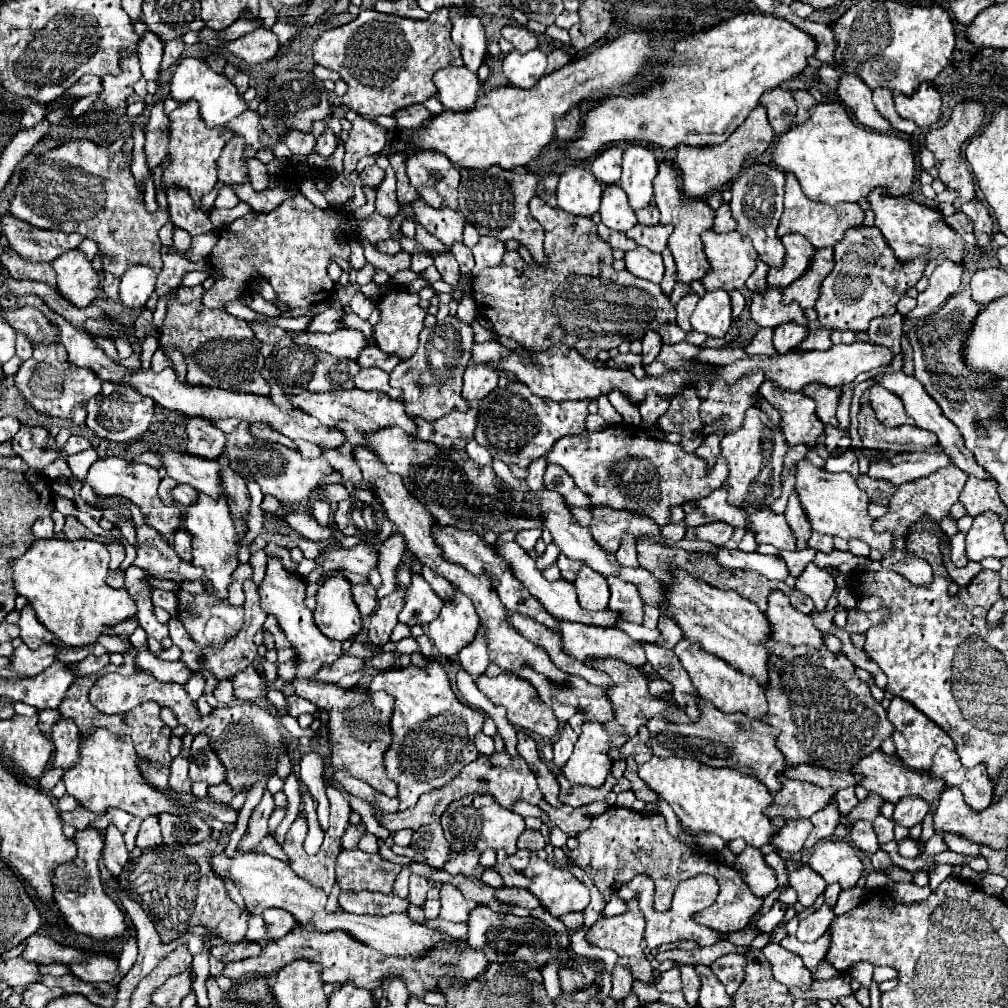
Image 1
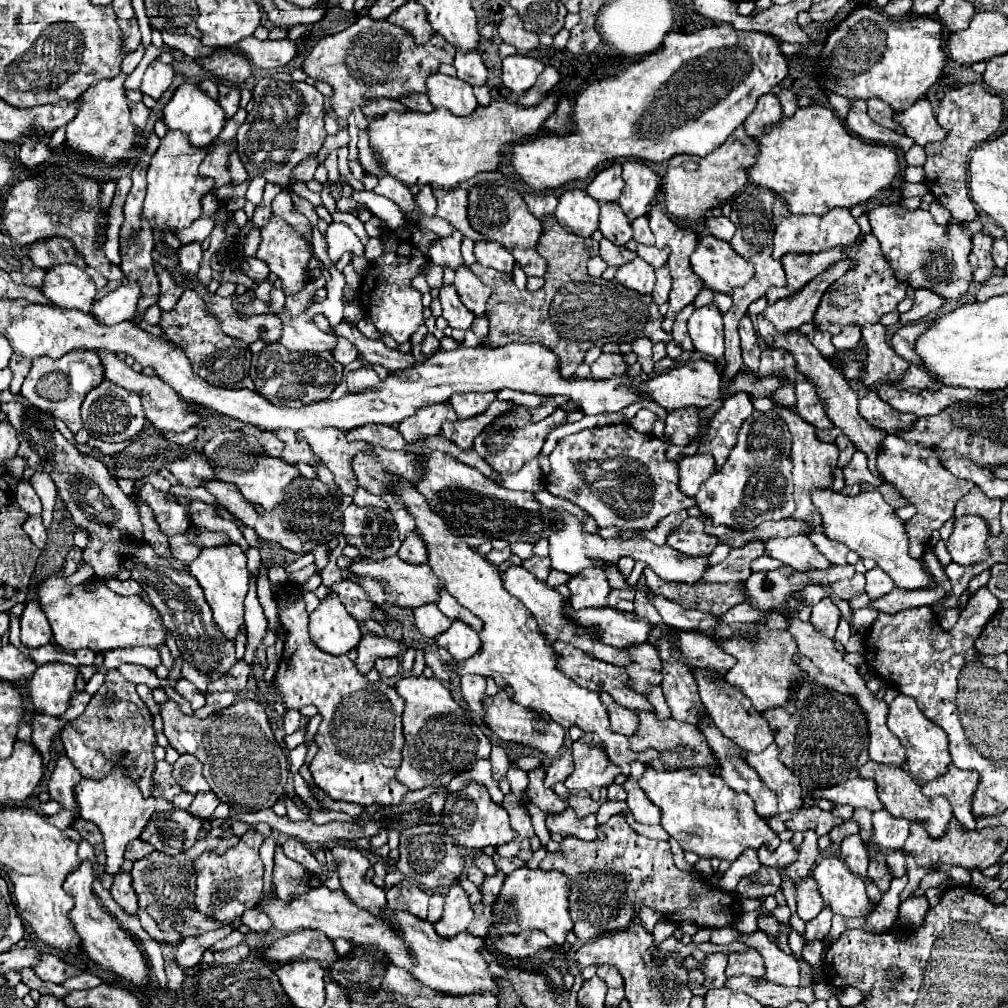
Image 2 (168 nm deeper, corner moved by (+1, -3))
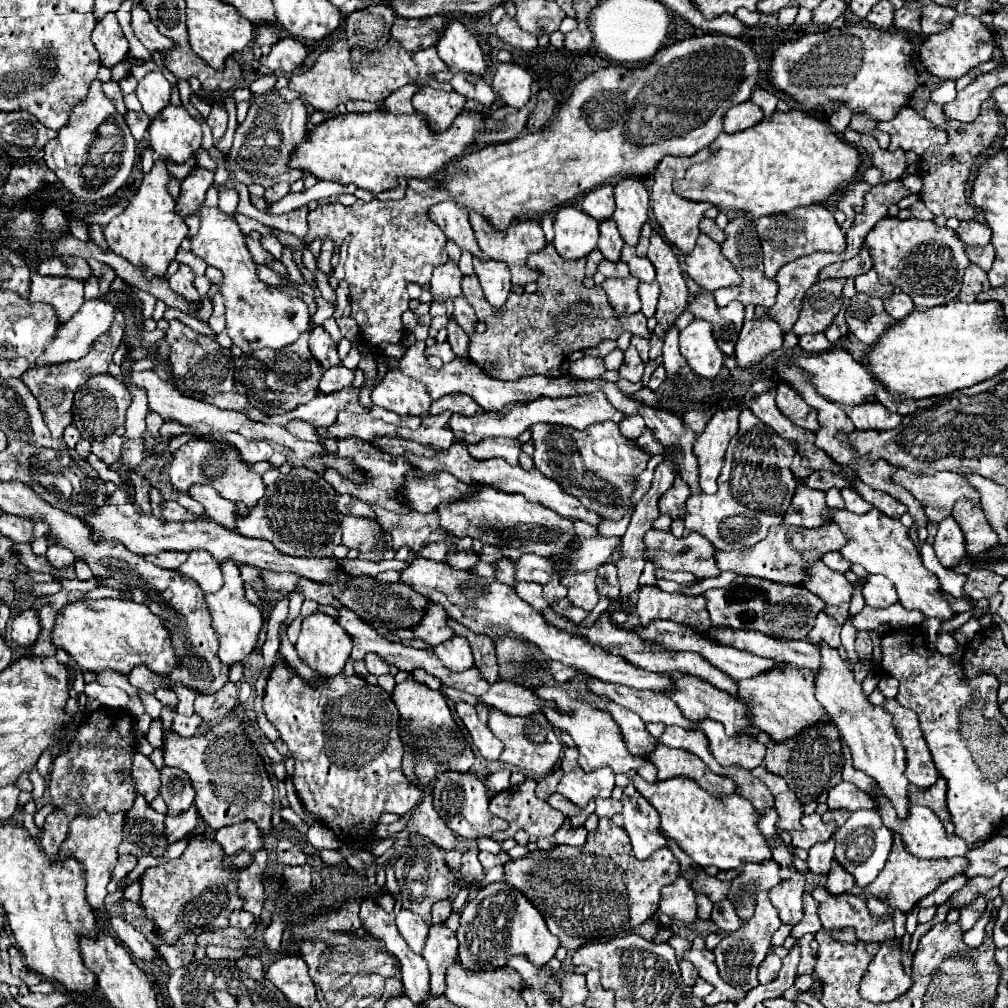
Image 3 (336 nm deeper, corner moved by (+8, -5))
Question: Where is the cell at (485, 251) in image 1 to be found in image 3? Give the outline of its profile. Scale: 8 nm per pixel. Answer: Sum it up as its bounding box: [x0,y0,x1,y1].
[474,258,510,308]

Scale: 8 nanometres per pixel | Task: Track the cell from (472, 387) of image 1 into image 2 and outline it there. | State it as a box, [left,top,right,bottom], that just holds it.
[451,392,495,420]

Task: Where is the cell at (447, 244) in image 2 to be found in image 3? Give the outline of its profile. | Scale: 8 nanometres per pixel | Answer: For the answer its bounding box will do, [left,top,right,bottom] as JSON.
[428,262,462,302]

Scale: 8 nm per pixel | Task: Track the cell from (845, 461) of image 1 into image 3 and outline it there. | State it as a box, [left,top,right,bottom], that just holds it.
[842,488,874,514]

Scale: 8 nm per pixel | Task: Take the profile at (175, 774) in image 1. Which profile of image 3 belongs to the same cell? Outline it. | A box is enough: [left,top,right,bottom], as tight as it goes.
[132,752,160,802]

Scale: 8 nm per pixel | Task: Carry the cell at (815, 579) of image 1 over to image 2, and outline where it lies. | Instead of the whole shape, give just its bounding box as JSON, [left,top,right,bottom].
[811,598,839,638]

